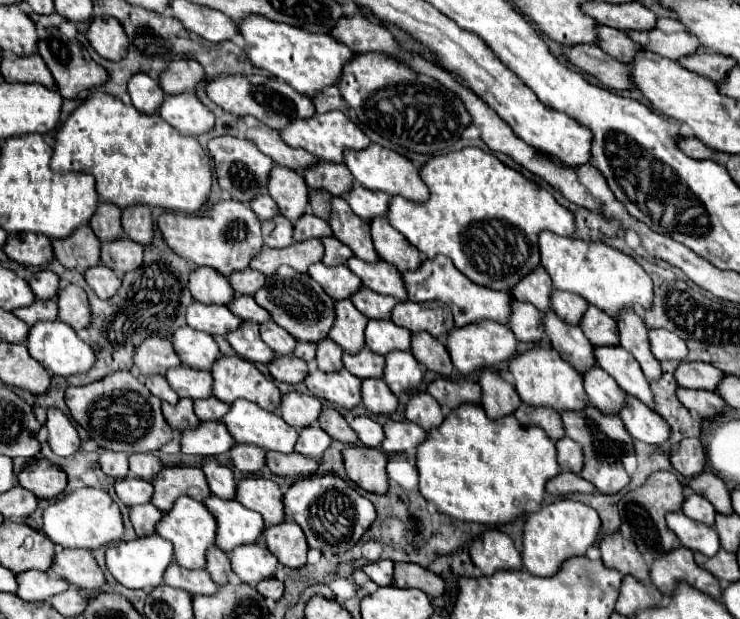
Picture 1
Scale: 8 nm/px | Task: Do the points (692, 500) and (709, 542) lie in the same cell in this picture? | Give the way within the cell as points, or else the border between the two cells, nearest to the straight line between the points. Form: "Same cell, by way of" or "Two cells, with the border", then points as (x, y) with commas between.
Two cells, with the border (682, 510), (682, 512), (685, 513), (687, 517), (689, 517), (689, 519), (692, 519), (693, 521), (699, 521), (699, 523), (708, 526), (714, 526)

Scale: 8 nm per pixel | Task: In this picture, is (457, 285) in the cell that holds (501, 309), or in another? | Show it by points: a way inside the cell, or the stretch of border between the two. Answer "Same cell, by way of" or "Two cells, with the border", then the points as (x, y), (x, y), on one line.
Same cell, by way of (479, 297)

